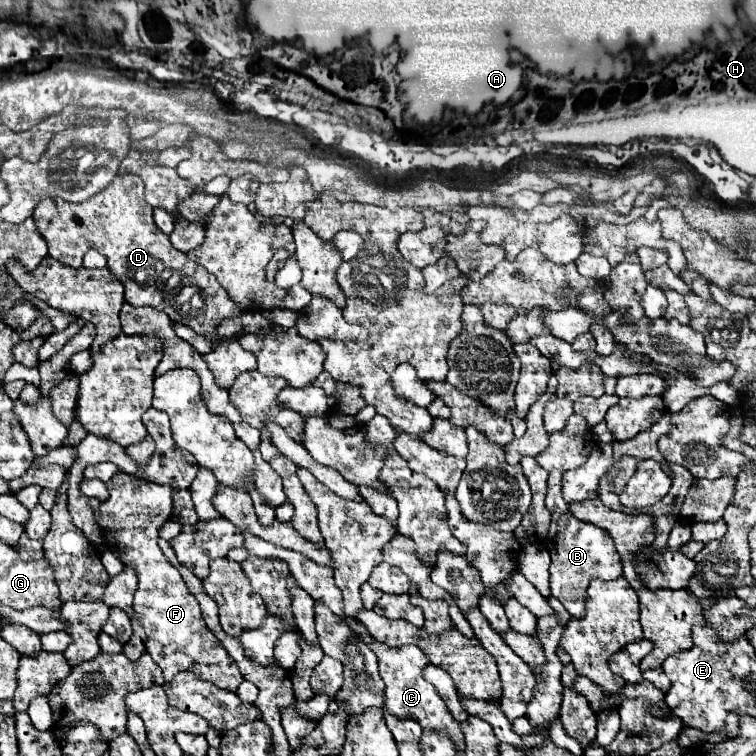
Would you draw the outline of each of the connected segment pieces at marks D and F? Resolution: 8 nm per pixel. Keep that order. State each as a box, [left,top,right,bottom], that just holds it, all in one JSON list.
[[36,174,236,326],[94,472,244,692]]

